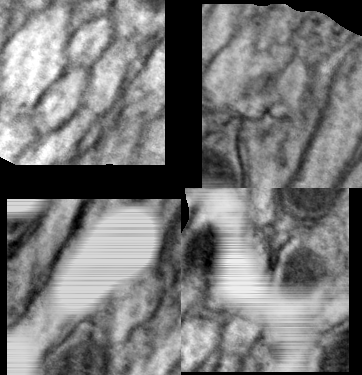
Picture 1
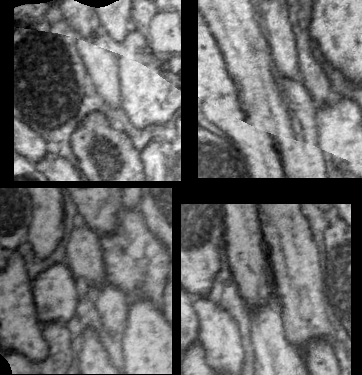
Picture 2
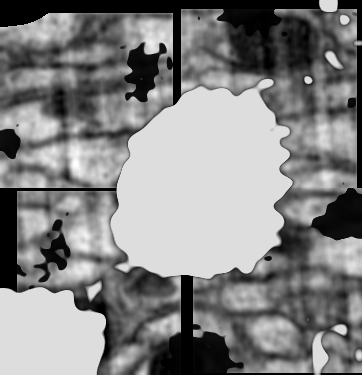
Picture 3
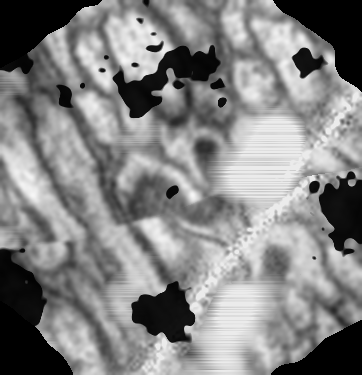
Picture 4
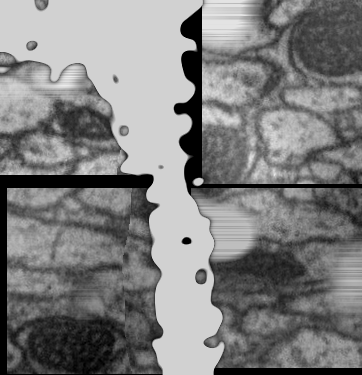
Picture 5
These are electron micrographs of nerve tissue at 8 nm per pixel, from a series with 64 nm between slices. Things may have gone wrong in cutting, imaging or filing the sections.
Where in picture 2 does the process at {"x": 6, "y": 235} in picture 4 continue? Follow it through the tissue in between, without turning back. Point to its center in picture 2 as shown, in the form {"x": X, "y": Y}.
{"x": 342, "y": 142}

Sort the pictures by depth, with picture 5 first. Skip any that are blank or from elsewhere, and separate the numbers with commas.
5, 3, 2, 1, 4

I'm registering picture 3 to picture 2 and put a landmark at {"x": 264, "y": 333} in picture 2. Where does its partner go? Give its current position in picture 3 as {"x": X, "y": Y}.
{"x": 313, "y": 142}

